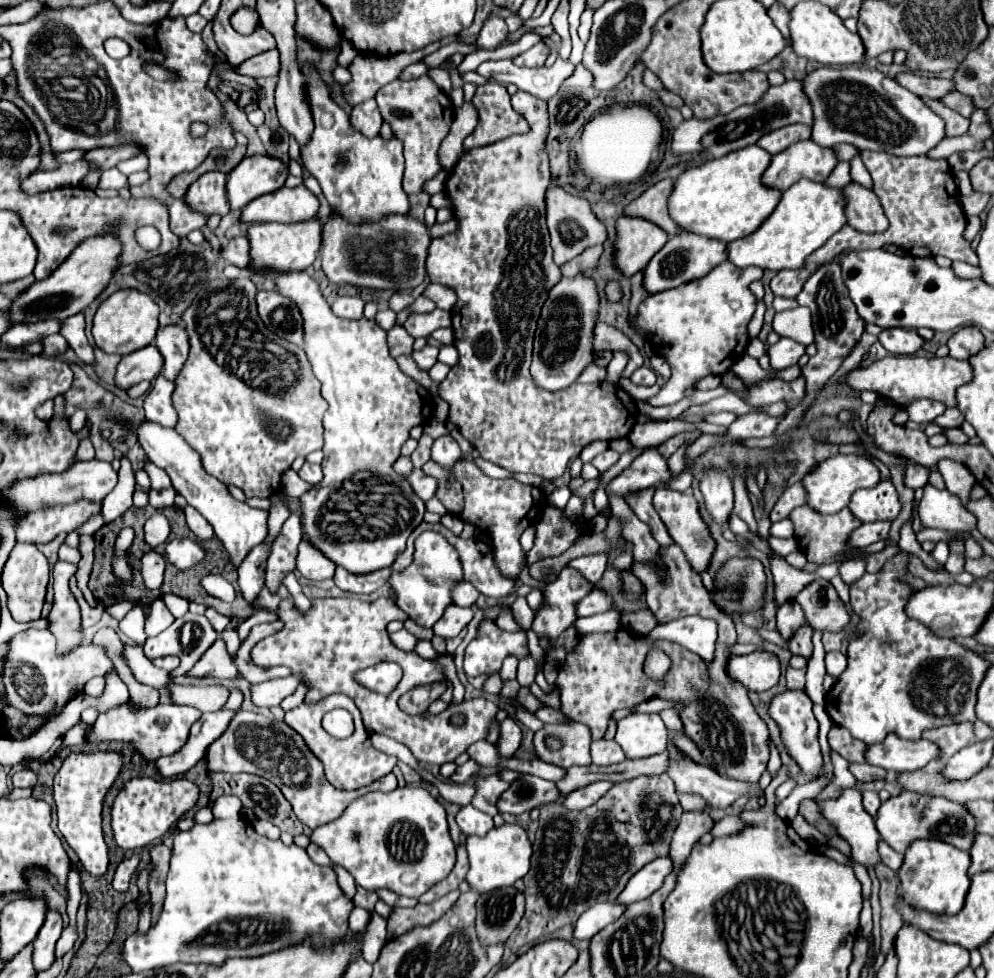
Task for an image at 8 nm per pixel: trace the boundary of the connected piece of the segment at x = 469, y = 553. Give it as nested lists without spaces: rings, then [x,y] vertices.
[[[422,522],[422,524],[410,534],[410,538],[408,538],[408,546],[406,546],[406,550],[396,558],[396,562],[392,564],[392,570],[404,570],[406,566],[412,564],[412,546],[414,546],[414,540],[416,540],[416,536],[420,536],[420,534],[426,532],[426,530],[434,530],[434,532],[444,534],[444,538],[456,548],[456,552],[460,554],[460,562],[462,562],[465,580],[470,582],[479,593],[488,595],[488,597],[507,597],[512,593],[515,581],[504,578],[500,572],[498,572],[498,569],[494,564],[492,548],[490,548],[488,544],[484,544],[484,542],[480,542],[480,540],[476,540],[476,538],[462,540],[462,538],[458,538],[456,534],[452,534],[450,530],[446,530],[442,524],[428,524],[428,522]]]

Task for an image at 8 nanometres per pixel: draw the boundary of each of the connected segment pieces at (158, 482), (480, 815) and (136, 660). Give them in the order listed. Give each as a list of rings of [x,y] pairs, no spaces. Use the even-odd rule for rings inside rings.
[[[146,462],[146,468],[144,468],[144,470],[148,472],[148,476],[150,476],[150,480],[152,480],[152,488],[160,490],[160,488],[168,488],[168,486],[172,486],[170,476],[168,476],[162,468],[154,466],[152,462]]]
[[[464,806],[460,808],[460,812],[456,814],[456,822],[460,826],[460,830],[470,836],[470,834],[476,834],[476,836],[486,836],[492,828],[494,828],[494,822],[488,814],[476,810],[474,806]]]
[[[126,646],[124,656],[128,660],[130,670],[134,672],[134,678],[142,684],[150,684],[150,686],[166,686],[170,682],[170,674],[158,666],[152,664],[152,660],[148,660],[142,652],[142,648],[136,646]]]

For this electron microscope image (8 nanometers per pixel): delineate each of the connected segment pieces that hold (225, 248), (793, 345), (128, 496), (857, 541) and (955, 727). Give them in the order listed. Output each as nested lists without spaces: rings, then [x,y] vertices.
[[[244,236],[226,240],[226,244],[222,244],[220,248],[220,256],[238,268],[246,268],[248,266],[248,240]]]
[[[780,338],[776,344],[770,346],[768,354],[770,354],[772,366],[778,370],[784,370],[788,366],[798,364],[798,360],[806,354],[806,346],[798,344],[792,338]]]
[[[124,458],[120,472],[118,472],[118,484],[116,488],[104,498],[104,506],[102,506],[102,514],[106,522],[116,520],[118,516],[122,516],[130,506],[132,506],[132,494],[134,494],[134,474],[130,470],[130,462]]]
[[[872,522],[872,524],[862,524],[848,536],[848,548],[864,548],[872,542],[886,540],[890,530],[890,522]]]
[[[962,722],[962,724],[950,724],[950,726],[940,726],[940,728],[932,728],[932,730],[924,730],[922,734],[926,740],[936,742],[944,754],[954,756],[958,750],[970,746],[976,742],[974,738],[974,730],[970,722]]]

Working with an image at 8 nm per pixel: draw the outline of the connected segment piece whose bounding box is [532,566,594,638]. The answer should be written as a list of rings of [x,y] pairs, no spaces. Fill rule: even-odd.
[[[564,566],[554,582],[542,584],[544,602],[538,608],[532,630],[540,638],[556,638],[576,622],[576,604],[594,590],[594,582],[588,582],[572,566]]]

